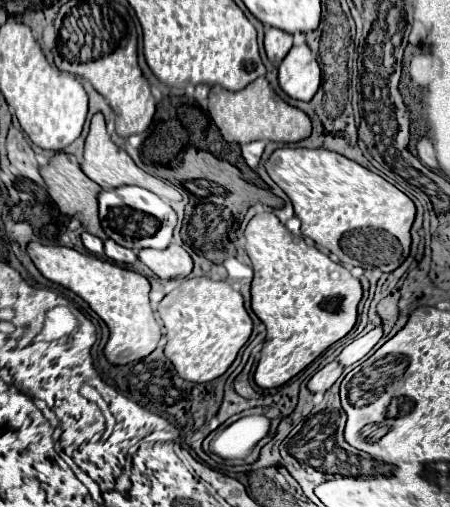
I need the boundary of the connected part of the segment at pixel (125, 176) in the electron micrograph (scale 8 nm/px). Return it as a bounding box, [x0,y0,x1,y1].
[80,113,182,201]

